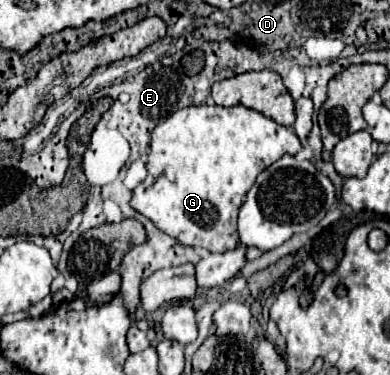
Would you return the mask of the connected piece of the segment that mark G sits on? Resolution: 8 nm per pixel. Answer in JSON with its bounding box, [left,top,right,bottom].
[131,104,301,252]

